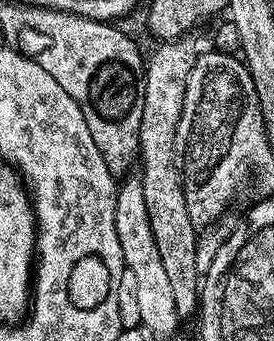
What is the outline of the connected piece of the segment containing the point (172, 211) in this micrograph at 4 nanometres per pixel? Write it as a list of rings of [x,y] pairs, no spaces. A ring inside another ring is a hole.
[[[189,34],[161,43],[152,60],[150,56],[147,61],[142,85],[144,101],[138,153],[138,166],[144,174],[139,181],[142,194],[146,197],[146,214],[150,214],[150,230],[154,230],[154,242],[170,281],[174,306],[178,306],[178,314],[182,318],[197,315],[202,291],[202,270],[198,266],[198,230],[194,222],[190,222],[190,214],[186,214],[186,194],[176,147],[176,127],[182,118],[186,82],[202,51],[202,45],[194,37]]]

